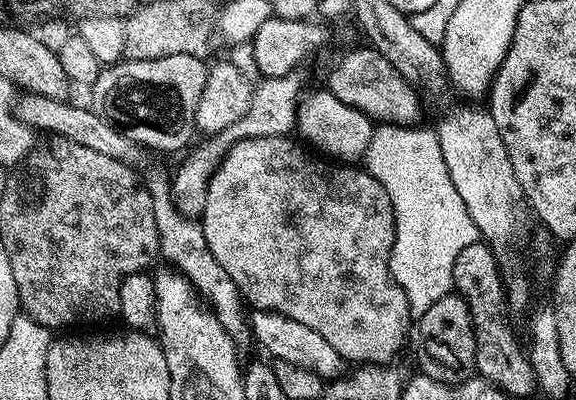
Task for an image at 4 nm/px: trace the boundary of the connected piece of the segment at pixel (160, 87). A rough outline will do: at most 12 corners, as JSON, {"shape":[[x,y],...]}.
{"shape":[[119,60],[92,109],[135,147],[183,149],[196,134],[207,63]]}

